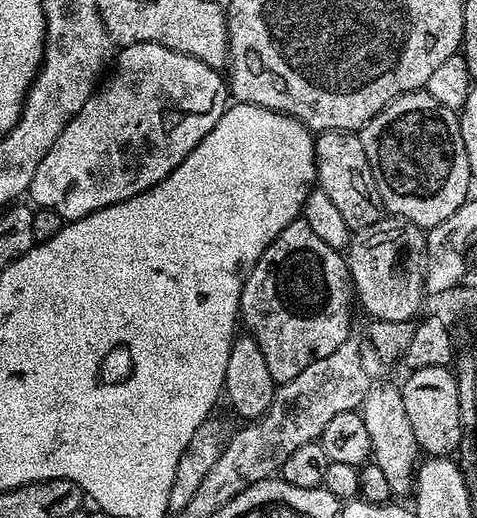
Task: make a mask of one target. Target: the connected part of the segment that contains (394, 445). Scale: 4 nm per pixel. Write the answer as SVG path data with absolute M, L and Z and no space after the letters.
M384 381L379 385L372 385L365 393L365 399L358 410L362 421L366 423L366 433L370 435L371 462L382 469L393 496L399 497L413 490L418 466L416 455L421 454L421 449L414 441L414 428L410 426L400 387L391 387L388 383L390 382Z

